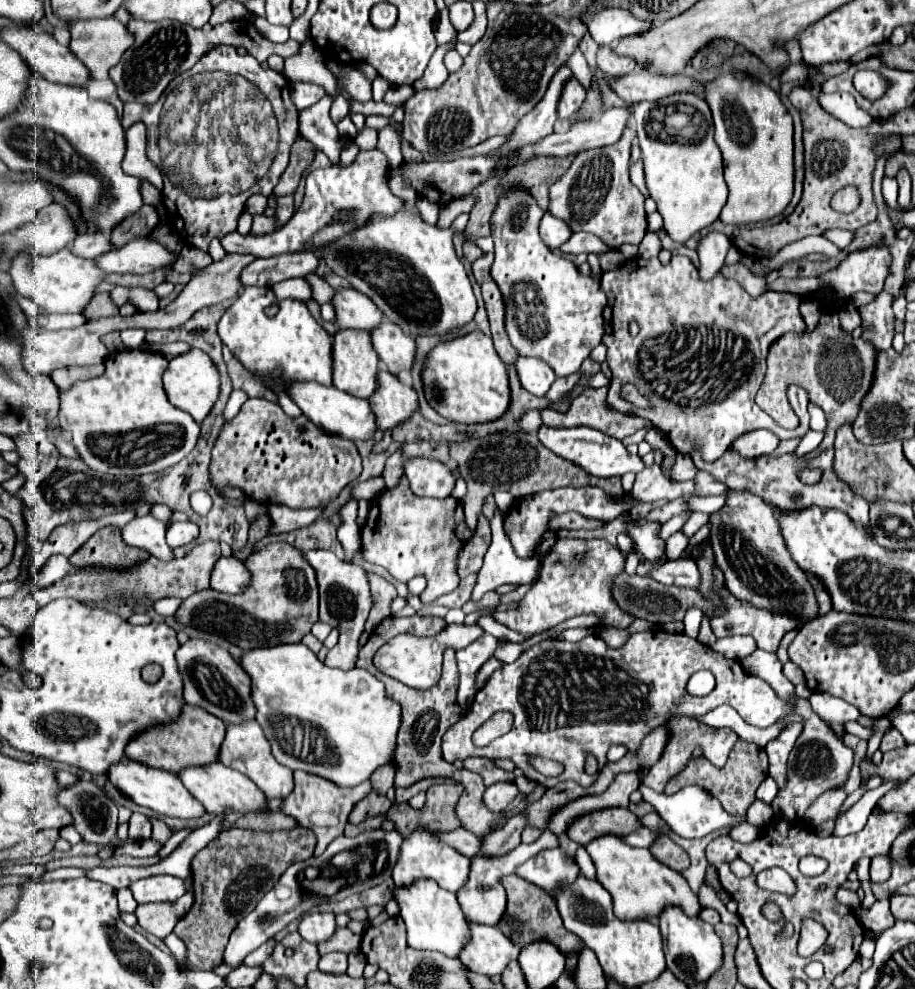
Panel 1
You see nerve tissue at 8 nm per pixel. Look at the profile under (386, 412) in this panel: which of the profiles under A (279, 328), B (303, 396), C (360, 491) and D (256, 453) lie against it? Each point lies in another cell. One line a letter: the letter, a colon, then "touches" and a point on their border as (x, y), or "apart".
A: apart
B: touches (374, 413)
C: apart
D: apart

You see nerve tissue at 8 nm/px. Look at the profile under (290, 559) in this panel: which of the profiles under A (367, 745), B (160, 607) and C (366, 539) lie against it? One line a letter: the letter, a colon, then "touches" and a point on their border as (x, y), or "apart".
A: touches (272, 646)
B: touches (178, 607)
C: apart

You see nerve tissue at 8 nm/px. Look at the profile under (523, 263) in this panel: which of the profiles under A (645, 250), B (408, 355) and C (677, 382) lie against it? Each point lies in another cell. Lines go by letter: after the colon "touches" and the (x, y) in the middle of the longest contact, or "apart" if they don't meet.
A: apart
B: apart
C: touches (601, 287)

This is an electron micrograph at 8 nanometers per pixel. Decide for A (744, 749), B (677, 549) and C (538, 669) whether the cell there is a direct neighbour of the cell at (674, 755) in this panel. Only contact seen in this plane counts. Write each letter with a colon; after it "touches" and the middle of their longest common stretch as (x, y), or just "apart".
A: touches (726, 760)
B: apart
C: touches (680, 716)

